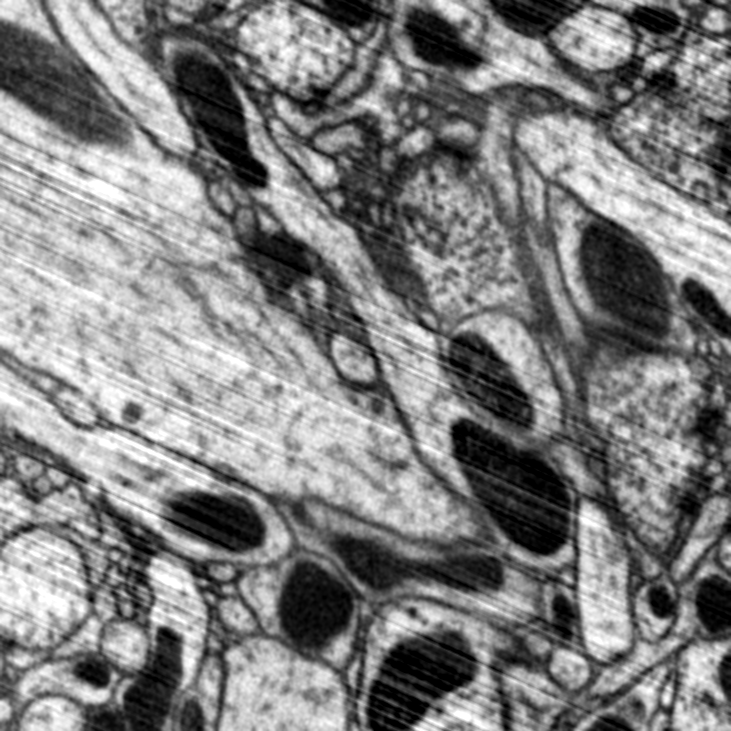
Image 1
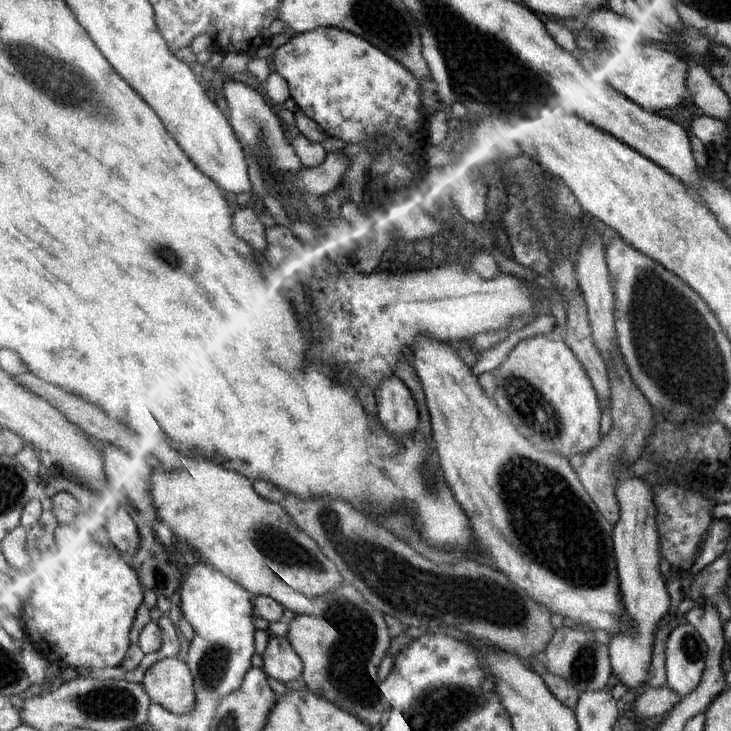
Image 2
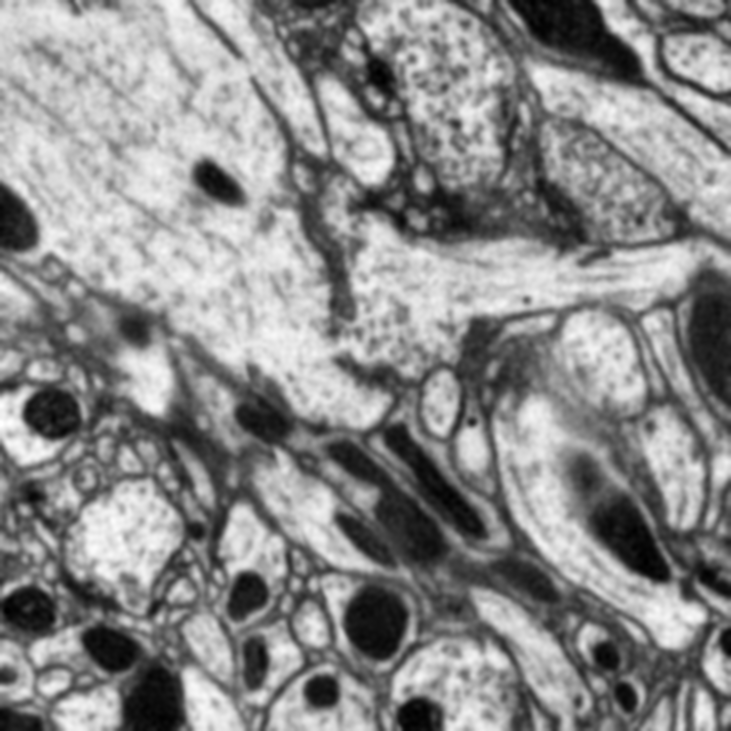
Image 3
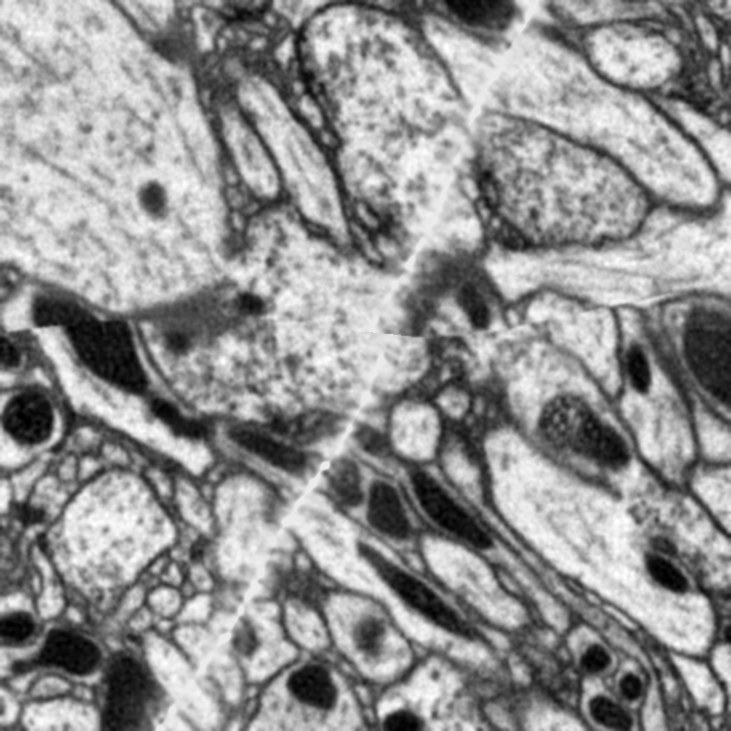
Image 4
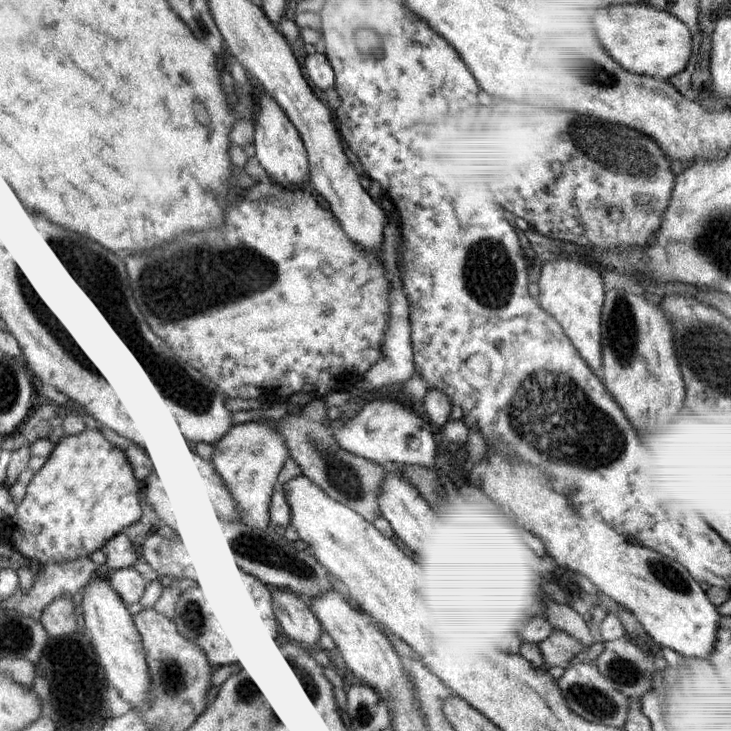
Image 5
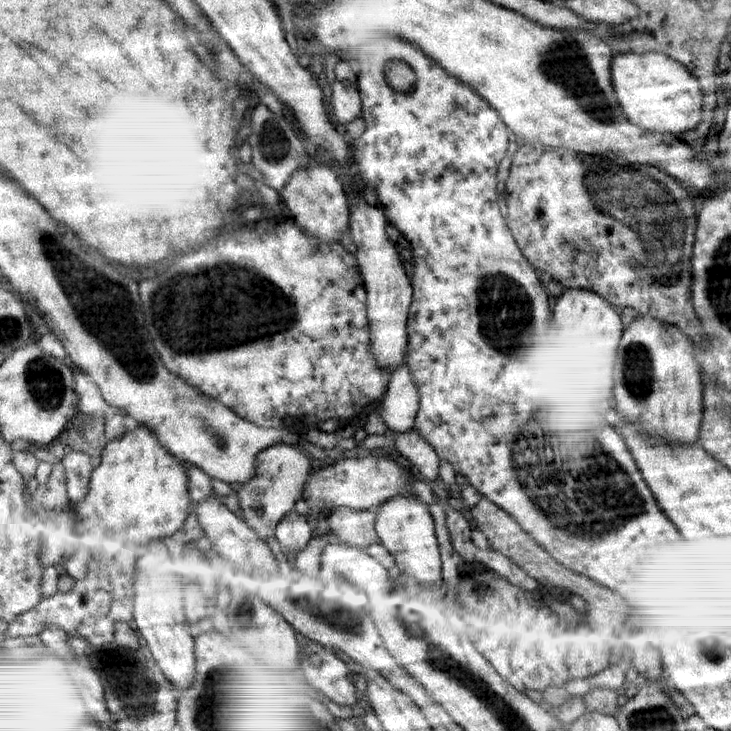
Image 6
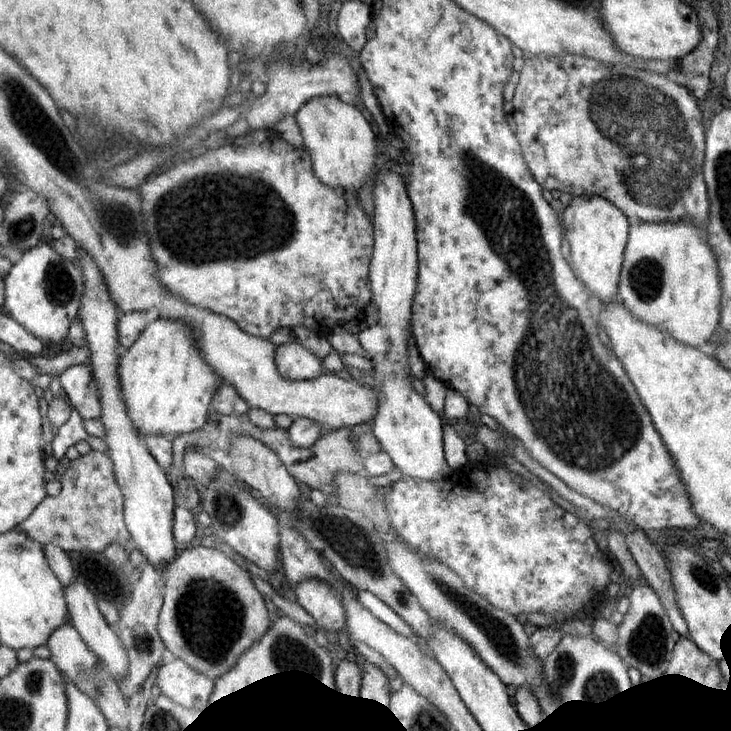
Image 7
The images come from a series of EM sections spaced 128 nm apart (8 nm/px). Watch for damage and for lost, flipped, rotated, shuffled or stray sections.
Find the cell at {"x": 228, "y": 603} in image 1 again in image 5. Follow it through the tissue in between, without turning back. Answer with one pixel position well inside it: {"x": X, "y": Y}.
{"x": 301, "y": 625}

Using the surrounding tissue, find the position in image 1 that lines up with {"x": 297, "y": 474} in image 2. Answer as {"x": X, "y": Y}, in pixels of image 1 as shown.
{"x": 263, "y": 455}

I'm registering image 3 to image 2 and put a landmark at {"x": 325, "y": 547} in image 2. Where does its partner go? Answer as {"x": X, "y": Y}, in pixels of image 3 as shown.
{"x": 364, "y": 512}

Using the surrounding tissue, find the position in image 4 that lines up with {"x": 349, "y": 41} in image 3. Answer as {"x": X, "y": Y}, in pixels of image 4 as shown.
{"x": 288, "y": 62}

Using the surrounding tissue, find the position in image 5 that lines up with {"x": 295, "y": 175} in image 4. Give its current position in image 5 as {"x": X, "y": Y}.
{"x": 311, "y": 143}

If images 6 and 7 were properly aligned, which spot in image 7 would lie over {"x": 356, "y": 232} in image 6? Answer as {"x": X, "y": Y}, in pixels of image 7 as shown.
{"x": 366, "y": 147}

